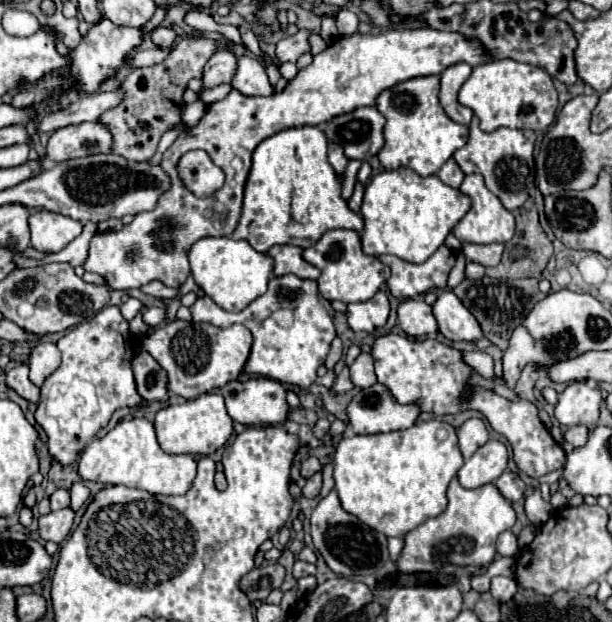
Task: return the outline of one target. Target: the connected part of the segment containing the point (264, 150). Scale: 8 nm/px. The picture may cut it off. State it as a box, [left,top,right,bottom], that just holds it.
[234,127,362,253]

